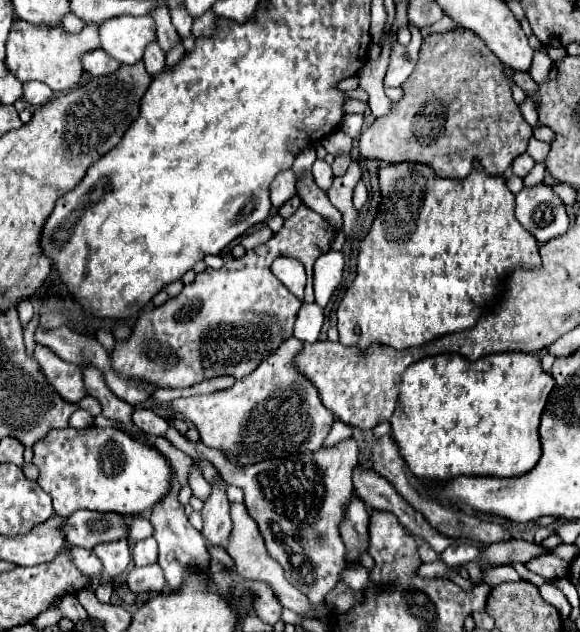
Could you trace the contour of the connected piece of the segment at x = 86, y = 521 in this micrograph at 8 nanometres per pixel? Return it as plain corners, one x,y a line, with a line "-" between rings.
77,511
67,517
65,537
69,545
93,549
99,543
117,541
127,537
133,523
133,515
121,517
117,513
97,513
97,511

